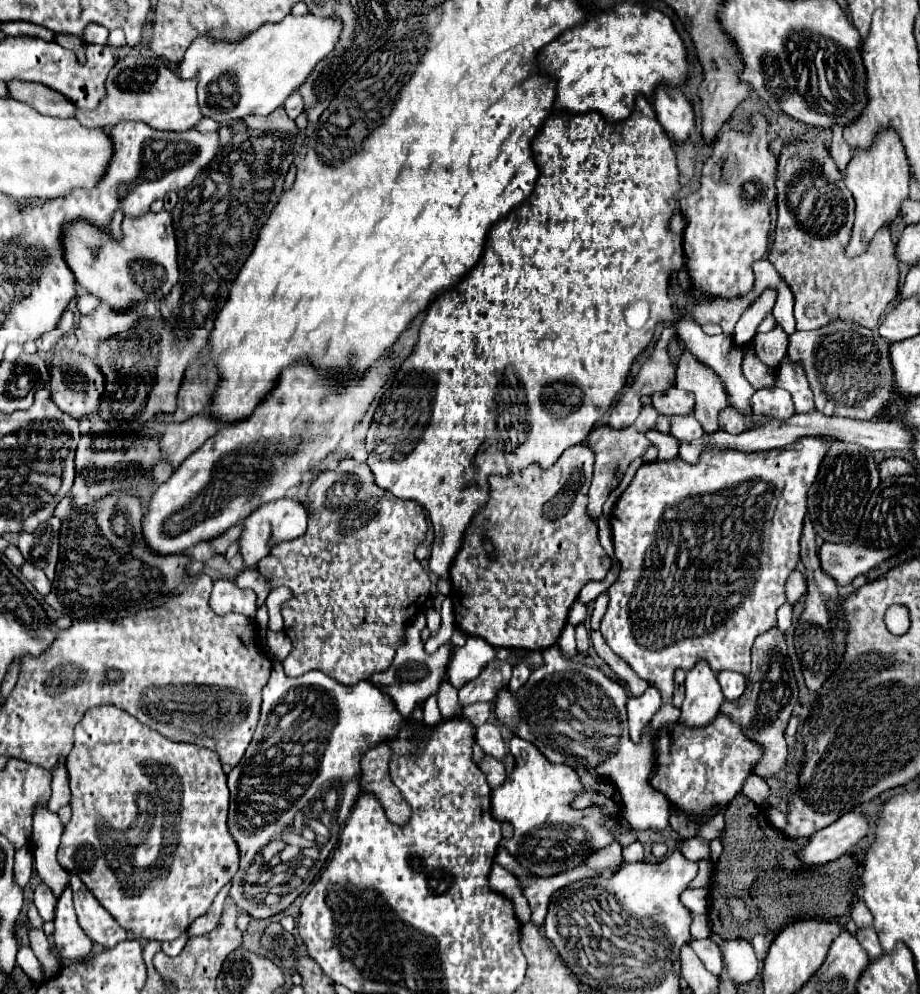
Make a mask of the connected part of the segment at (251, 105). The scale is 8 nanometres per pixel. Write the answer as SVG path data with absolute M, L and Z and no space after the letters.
M287 15L281 23L267 23L241 43L211 41L197 37L185 51L177 67L181 79L197 79L197 99L203 117L211 117L221 125L247 115L269 115L297 91L311 69L331 53L341 33L341 21L333 17Z

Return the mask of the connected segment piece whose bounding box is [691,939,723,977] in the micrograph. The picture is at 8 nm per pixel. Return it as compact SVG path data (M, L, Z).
M703 939L703 941L693 941L691 943L697 957L703 961L703 965L709 967L709 971L713 975L721 975L723 971L723 963L721 963L721 951L719 951L719 945L713 943L711 939Z

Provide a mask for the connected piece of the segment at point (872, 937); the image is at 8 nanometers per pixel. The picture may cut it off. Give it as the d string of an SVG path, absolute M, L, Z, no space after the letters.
M863 927L863 929L857 929L857 941L861 943L861 947L867 951L867 955L871 959L877 959L883 949L879 945L879 939L877 939L877 933L873 927Z

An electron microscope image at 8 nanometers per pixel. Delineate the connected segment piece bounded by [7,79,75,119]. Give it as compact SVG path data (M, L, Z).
M7 81L7 91L9 97L21 103L31 105L33 109L37 109L43 115L51 115L51 117L73 117L75 115L75 107L71 105L71 101L65 101L65 97L41 83L27 83L27 81Z

